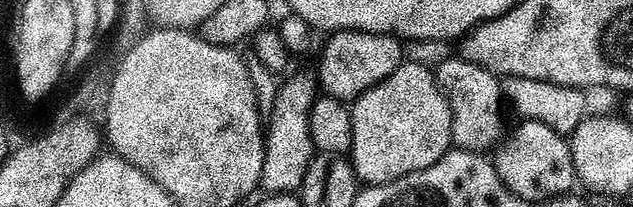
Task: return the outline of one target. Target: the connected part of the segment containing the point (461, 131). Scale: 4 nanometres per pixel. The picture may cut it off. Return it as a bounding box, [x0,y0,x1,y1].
[435,56,506,155]

